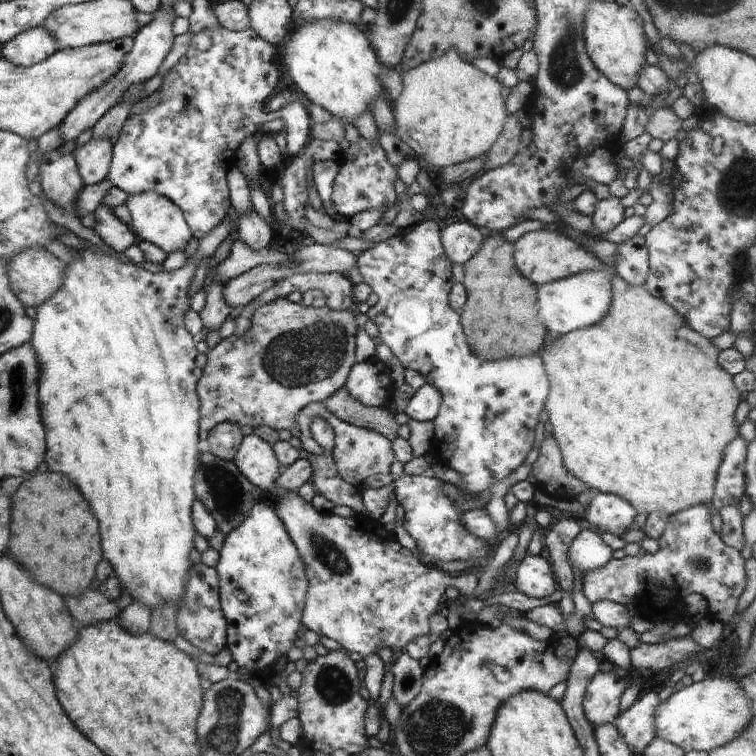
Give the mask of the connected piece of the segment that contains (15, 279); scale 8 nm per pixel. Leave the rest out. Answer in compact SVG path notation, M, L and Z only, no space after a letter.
M27 247L10 259L9 283L25 307L41 306L65 281L67 266L46 249Z

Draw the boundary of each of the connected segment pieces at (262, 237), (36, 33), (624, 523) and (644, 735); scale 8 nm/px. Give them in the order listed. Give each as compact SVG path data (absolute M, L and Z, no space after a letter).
M254 208L248 215L238 218L236 231L248 252L268 247L273 238L272 226L260 218Z
M44 26L30 28L1 46L2 56L22 67L35 66L58 52L56 39Z
M596 493L592 503L585 509L584 519L588 521L588 526L597 527L618 537L621 537L627 529L634 528L635 517L638 514L624 498L611 493Z
M650 692L637 700L629 710L620 712L614 726L623 742L634 752L643 752L656 737L655 715L661 704L659 694Z

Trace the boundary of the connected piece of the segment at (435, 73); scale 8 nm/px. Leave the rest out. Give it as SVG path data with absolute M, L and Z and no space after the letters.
M452 49L415 68L405 68L402 81L403 90L393 109L396 136L412 148L424 167L446 169L489 153L507 118L503 86L497 78L463 62Z

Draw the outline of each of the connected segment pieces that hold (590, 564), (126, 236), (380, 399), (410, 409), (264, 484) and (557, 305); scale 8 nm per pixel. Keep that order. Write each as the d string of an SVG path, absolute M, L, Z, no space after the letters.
M584 528L569 549L571 567L581 571L582 576L605 566L613 559L613 550L607 546L600 534L591 528Z
M102 204L93 214L96 217L93 230L114 251L124 253L135 242L132 229L117 219L111 207Z
M376 355L360 364L356 363L350 370L345 383L349 396L370 408L386 408L392 400L390 368Z
M424 384L406 404L404 413L416 421L432 421L440 410L442 394L432 384Z
M258 433L243 438L232 462L254 488L272 492L276 487L281 467L272 444Z
M590 270L590 272L582 272L566 279L538 285L539 318L548 335L567 334L601 322L604 314L608 314L610 310L610 302L612 302L610 282L614 275L615 273L611 270Z

